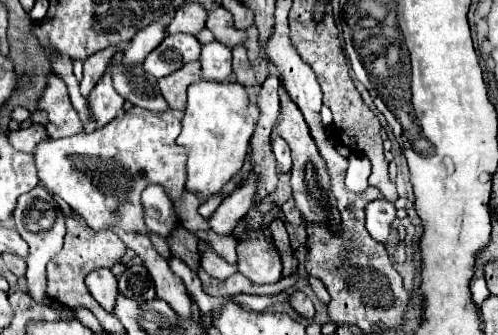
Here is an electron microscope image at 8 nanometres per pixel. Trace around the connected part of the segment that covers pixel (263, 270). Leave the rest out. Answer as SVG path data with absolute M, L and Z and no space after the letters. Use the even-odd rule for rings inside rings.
M253 231L243 237L237 245L237 271L243 273L251 283L277 283L281 275L279 253L271 245L271 239L265 231Z

